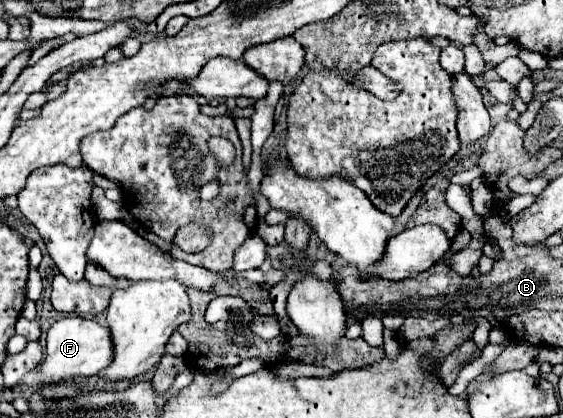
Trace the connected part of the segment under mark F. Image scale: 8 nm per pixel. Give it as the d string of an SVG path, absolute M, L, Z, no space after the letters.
M63 317L47 333L47 357L39 365L41 385L59 385L65 381L75 381L77 377L91 377L101 371L113 359L113 345L107 327L101 327L93 319L83 317Z

